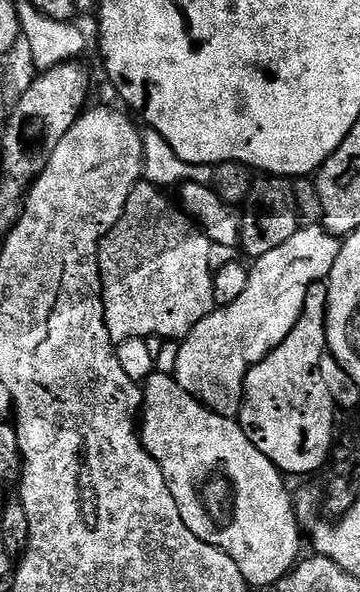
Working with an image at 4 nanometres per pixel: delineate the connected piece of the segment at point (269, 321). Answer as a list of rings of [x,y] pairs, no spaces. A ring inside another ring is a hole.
[[[302,224],[296,233],[285,242],[272,248],[264,256],[253,259],[249,267],[244,292],[238,300],[227,306],[219,306],[213,310],[196,328],[192,328],[185,338],[181,339],[178,359],[174,362],[173,377],[189,394],[203,402],[210,410],[232,418],[242,411],[242,387],[246,380],[246,372],[257,362],[264,360],[282,341],[296,328],[306,303],[310,287],[322,284],[329,279],[332,268],[336,264],[336,256],[340,256],[343,239],[337,234],[330,234],[320,224]]]

